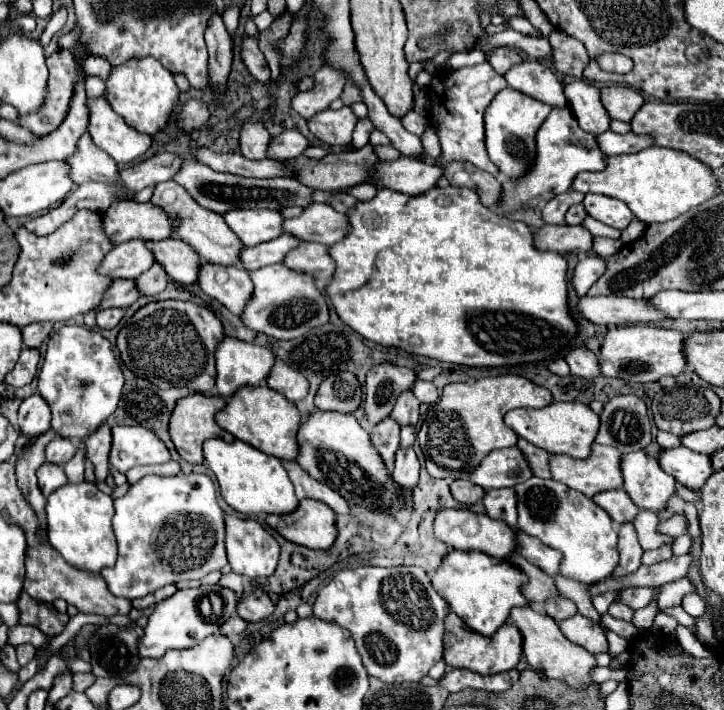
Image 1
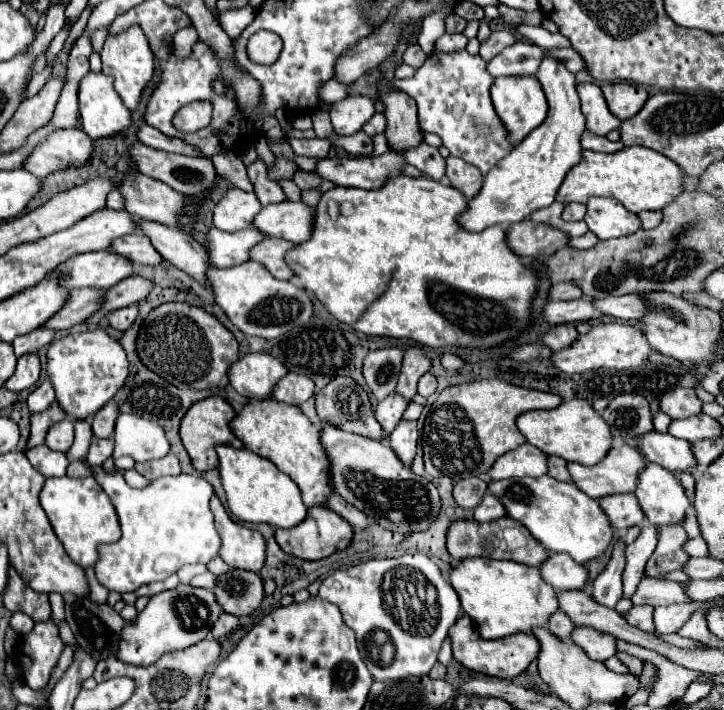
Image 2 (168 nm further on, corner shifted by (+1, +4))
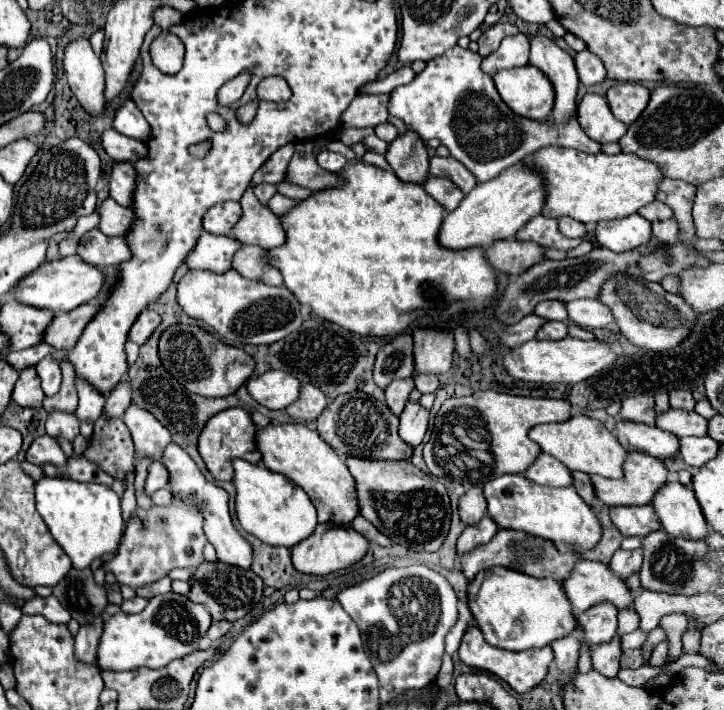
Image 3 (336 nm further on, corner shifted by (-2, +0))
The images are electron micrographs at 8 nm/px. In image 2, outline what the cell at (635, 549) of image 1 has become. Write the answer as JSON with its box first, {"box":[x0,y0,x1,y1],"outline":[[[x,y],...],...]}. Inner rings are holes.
{"box":[592,540,626,608],"outline":[[[618,540],[612,548],[612,558],[604,572],[594,580],[592,584],[592,596],[596,602],[614,608],[616,602],[622,598],[622,572],[626,566],[626,556],[624,556],[624,540]]]}

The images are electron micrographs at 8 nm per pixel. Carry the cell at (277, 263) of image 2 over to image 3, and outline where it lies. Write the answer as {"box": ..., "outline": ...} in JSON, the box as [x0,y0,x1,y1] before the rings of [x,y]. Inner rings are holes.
{"box":[231,246,283,286],"outline":[[[241,246],[239,252],[235,252],[235,260],[231,262],[231,268],[237,270],[243,278],[263,282],[267,286],[281,286],[283,278],[277,272],[277,268],[269,268],[269,264],[263,260],[265,250],[259,246]]]}

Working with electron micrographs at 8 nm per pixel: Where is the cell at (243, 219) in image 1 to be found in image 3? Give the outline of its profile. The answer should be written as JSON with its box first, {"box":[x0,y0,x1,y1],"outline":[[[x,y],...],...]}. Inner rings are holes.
{"box":[203,202,241,234],"outline":[[[239,202],[215,204],[203,216],[203,230],[211,234],[229,234],[239,218],[241,218]]]}

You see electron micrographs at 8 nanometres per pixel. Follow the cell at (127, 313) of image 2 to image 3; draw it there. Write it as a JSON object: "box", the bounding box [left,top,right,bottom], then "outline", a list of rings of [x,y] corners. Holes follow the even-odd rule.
{"box":[129,310,161,346],"outline":[[[145,310],[141,312],[141,316],[137,318],[137,322],[133,324],[131,332],[129,332],[129,340],[133,340],[135,344],[143,346],[151,334],[155,332],[155,328],[161,324],[161,316],[155,310]]]}

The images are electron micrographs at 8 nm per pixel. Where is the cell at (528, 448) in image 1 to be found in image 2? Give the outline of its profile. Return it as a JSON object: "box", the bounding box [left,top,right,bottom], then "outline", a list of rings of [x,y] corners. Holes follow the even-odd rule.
{"box":[548,456,570,482],"outline":[[[550,456],[548,458],[548,474],[556,480],[566,480],[570,482],[570,474],[566,470],[566,460],[560,456]]]}

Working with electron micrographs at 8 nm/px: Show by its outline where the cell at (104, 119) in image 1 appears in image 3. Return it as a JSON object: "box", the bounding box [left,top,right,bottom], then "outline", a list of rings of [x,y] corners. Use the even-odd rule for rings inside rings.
{"box":[63,38,103,114],"outline":[[[87,38],[69,40],[63,54],[63,70],[79,104],[89,114],[103,114],[103,66],[101,58],[93,52]]]}

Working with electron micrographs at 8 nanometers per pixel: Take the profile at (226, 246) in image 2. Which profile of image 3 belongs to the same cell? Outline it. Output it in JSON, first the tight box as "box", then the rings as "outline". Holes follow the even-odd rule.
{"box":[185,232,239,274],"outline":[[[203,232],[197,240],[197,246],[189,252],[185,264],[189,270],[209,270],[223,274],[231,268],[231,258],[239,250],[239,242],[231,236],[215,236]]]}

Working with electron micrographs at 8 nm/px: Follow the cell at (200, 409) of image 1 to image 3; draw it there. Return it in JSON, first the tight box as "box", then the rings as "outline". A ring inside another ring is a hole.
{"box":[199,408,261,482],"outline":[[[243,408],[223,410],[207,422],[207,426],[203,428],[203,432],[199,436],[199,454],[215,480],[223,480],[223,482],[233,480],[233,466],[231,466],[233,458],[243,458],[251,464],[261,462],[261,454],[257,452],[257,444],[255,444],[255,432],[257,432],[257,428],[251,420],[251,414]]]}

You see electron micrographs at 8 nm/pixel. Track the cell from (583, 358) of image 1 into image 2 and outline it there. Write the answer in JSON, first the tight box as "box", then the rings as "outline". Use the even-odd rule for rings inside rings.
{"box":[542,324,578,352],"outline":[[[574,324],[556,326],[556,328],[552,328],[550,332],[546,332],[544,338],[542,338],[542,342],[544,342],[546,346],[550,346],[554,352],[560,352],[560,350],[572,346],[574,340],[578,340],[578,332],[576,332]]]}

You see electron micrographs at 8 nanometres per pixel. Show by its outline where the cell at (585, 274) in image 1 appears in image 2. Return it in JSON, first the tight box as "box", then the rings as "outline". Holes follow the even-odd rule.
{"box":[550,282,582,300],"outline":[[[572,282],[556,284],[550,290],[550,300],[574,300],[574,298],[580,298],[580,296],[582,296],[582,292]]]}

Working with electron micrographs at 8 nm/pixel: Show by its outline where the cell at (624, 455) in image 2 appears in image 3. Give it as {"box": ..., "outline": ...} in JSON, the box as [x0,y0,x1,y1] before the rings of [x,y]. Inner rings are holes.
{"box":[591,452,669,506],"outline":[[[629,452],[627,462],[623,466],[625,476],[619,480],[611,480],[611,478],[601,478],[601,476],[591,476],[595,482],[595,492],[597,498],[607,504],[607,506],[645,506],[651,504],[653,496],[657,494],[657,490],[667,482],[669,472],[663,466],[661,460],[651,458],[643,452]]]}

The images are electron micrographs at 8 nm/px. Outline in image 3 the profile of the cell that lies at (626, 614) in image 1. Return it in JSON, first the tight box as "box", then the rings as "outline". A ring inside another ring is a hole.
{"box":[611,548,643,578],"outline":[[[637,548],[637,550],[617,550],[615,554],[613,554],[613,558],[611,558],[611,568],[615,568],[615,572],[619,574],[619,576],[623,576],[623,578],[629,578],[629,574],[633,574],[633,572],[637,572],[639,568],[641,568],[641,562],[643,562],[643,550],[641,548]]]}

